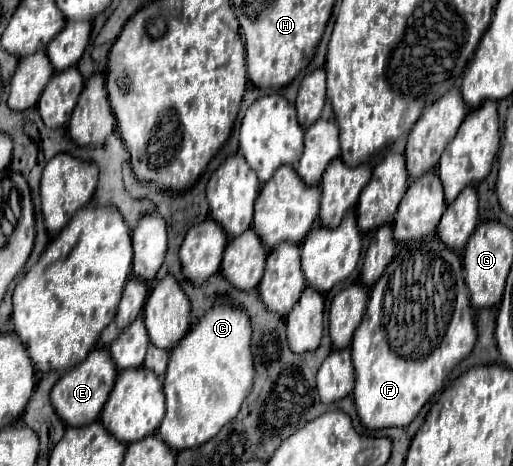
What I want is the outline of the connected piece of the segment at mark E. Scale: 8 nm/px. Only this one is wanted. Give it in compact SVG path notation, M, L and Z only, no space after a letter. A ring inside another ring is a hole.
M97 346L87 354L87 358L81 364L77 364L57 380L57 384L51 388L49 394L51 406L67 426L85 426L99 418L99 412L109 396L109 390L113 388L115 376L117 376L117 366L109 350Z

